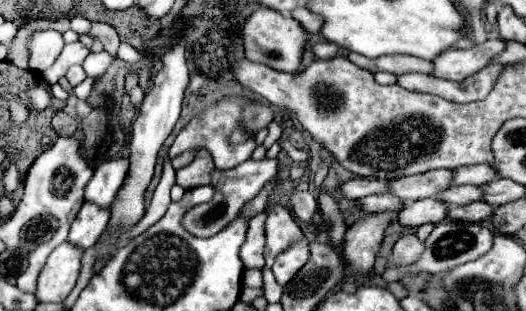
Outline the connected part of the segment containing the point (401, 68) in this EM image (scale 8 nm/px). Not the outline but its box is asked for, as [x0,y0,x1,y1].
[349,54,433,74]

